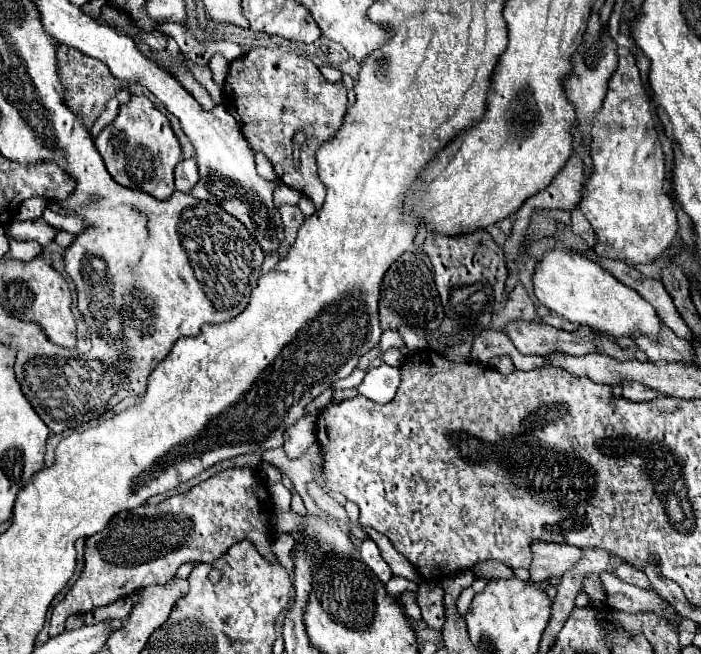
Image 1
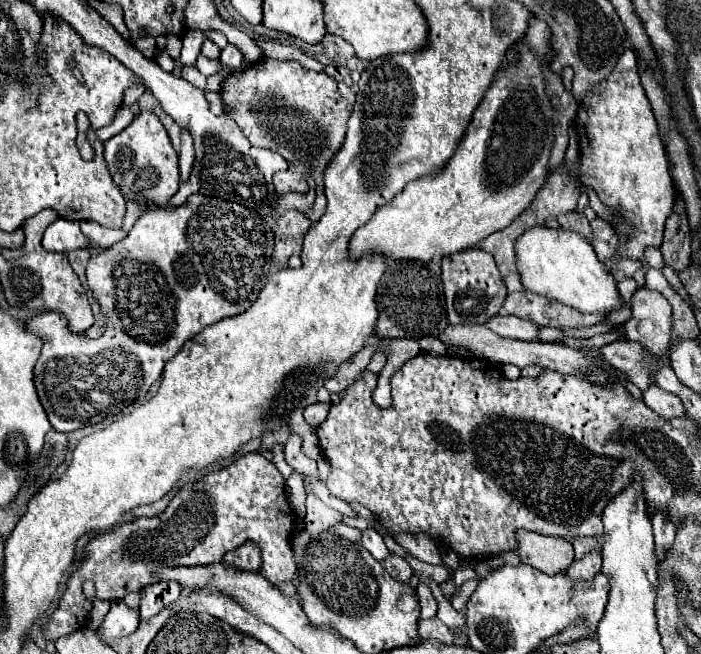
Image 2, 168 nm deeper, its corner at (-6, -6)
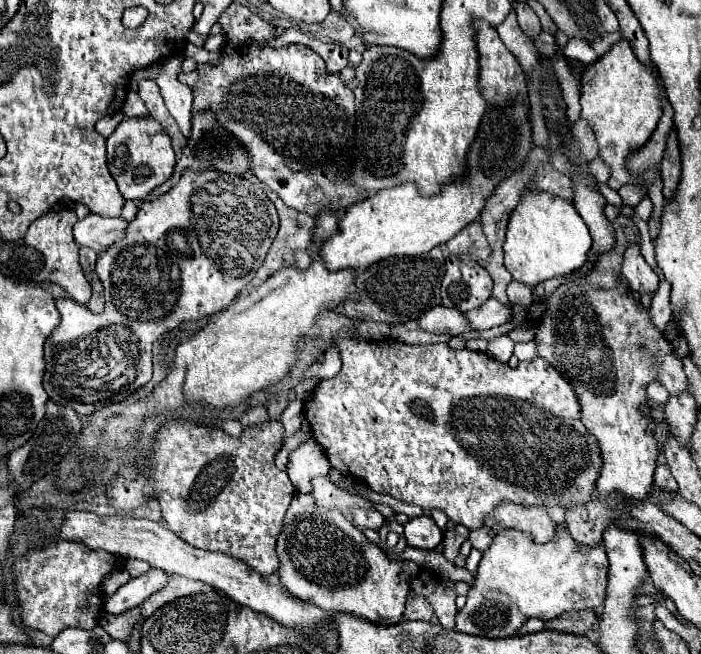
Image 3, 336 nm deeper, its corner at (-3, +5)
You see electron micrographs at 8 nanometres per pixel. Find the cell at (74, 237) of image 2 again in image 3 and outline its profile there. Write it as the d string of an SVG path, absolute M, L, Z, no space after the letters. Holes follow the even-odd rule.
M89 214L75 222L73 236L79 246L89 246L99 254L119 240L125 234L125 228L127 222L123 218L101 218L97 214Z

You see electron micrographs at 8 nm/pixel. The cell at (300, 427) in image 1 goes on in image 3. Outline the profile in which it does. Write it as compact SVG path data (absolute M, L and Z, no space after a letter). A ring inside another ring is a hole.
M311 438L299 448L295 448L289 454L287 474L297 488L297 492L309 494L311 492L311 478L315 476L327 476L329 474L329 460L325 456L325 450Z

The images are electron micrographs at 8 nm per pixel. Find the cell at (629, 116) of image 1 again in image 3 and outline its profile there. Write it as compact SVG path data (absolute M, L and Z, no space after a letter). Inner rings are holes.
M621 38L607 54L595 64L589 64L581 72L581 118L589 122L597 142L599 158L609 166L609 186L619 190L623 184L635 184L651 188L659 176L659 168L647 168L639 176L633 176L627 168L627 158L643 148L661 118L661 86L651 72L635 58L631 46Z

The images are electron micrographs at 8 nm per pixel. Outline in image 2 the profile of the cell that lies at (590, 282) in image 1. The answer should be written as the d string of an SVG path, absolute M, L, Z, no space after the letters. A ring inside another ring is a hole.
M544 225L524 231L514 243L516 249L516 269L520 273L520 283L524 289L558 299L582 313L594 311L614 311L620 309L620 293L616 289L614 277L598 261L588 239L570 229L550 229Z

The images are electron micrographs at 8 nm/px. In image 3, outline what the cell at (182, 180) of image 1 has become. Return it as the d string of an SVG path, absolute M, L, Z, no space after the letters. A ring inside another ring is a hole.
M173 56L163 64L161 74L157 76L157 86L167 104L167 110L177 120L183 136L189 136L191 130L191 112L193 112L193 92L187 84L177 80L181 68L181 56Z

